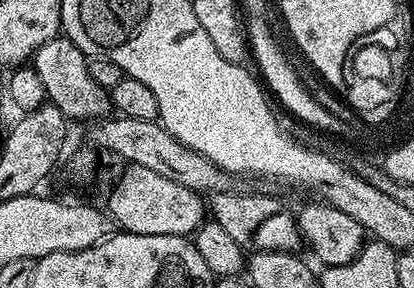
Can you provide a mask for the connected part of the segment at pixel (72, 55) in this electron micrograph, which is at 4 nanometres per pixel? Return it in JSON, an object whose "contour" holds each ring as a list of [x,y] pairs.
{"contour":[[[61,34],[50,42],[46,42],[36,52],[30,61],[40,84],[44,88],[44,95],[69,121],[84,120],[95,122],[103,120],[113,111],[112,97],[109,89],[98,86],[94,78],[90,78],[88,60],[78,46],[67,36]]]}

